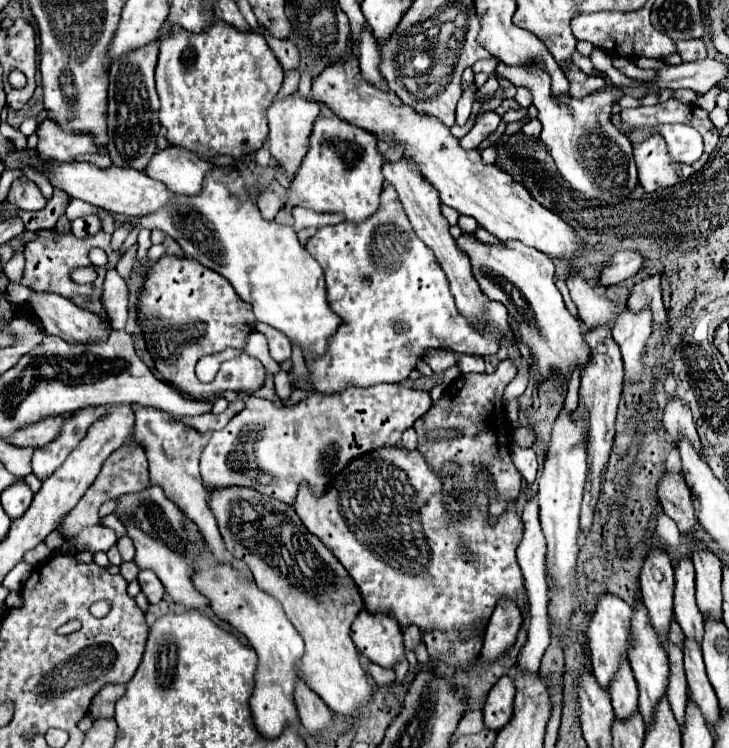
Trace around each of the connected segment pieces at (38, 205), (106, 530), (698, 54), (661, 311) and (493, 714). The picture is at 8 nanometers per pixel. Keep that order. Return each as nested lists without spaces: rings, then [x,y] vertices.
[[[20,177],[12,183],[8,191],[8,203],[24,211],[40,211],[48,205],[48,199],[40,193],[38,185],[28,177]]]
[[[92,525],[92,527],[84,527],[76,537],[74,537],[74,543],[76,545],[82,545],[86,551],[90,551],[92,555],[98,553],[98,551],[108,551],[112,545],[116,545],[118,537],[116,533],[110,529],[110,527],[104,527],[104,525]]]
[[[702,39],[696,41],[676,41],[678,53],[684,61],[698,61],[706,57],[706,45]]]
[[[654,275],[654,277],[648,277],[640,283],[634,285],[632,289],[632,295],[626,303],[626,307],[634,313],[640,313],[644,309],[650,309],[652,311],[652,319],[654,319],[654,325],[666,325],[666,309],[662,305],[662,293],[660,293],[660,277]]]
[[[504,675],[488,693],[486,705],[484,705],[484,723],[492,731],[500,731],[508,721],[512,719],[514,711],[514,679]]]

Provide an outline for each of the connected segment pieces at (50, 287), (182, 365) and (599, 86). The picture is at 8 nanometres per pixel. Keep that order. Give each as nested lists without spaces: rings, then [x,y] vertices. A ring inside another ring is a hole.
[[[44,229],[44,231],[38,231],[38,237],[34,241],[30,241],[30,243],[26,243],[26,247],[24,247],[26,265],[24,265],[24,273],[22,273],[20,283],[26,285],[26,287],[30,287],[30,289],[34,289],[34,291],[54,291],[54,293],[58,293],[58,295],[62,295],[62,297],[66,297],[66,299],[70,299],[74,303],[80,301],[82,305],[86,305],[86,295],[90,295],[92,297],[90,311],[94,311],[96,315],[100,315],[102,321],[108,321],[108,315],[106,315],[104,305],[102,305],[102,281],[104,281],[106,271],[114,269],[116,263],[122,259],[124,253],[126,251],[122,251],[122,249],[112,249],[110,235],[104,233],[104,231],[100,231],[98,235],[94,235],[90,239],[76,239],[72,233],[62,235],[62,233],[56,233],[54,229]],[[92,247],[102,247],[108,253],[108,263],[106,263],[106,267],[96,269],[98,271],[98,279],[94,283],[90,283],[90,285],[78,285],[78,283],[72,281],[70,273],[74,269],[78,269],[78,267],[88,267],[90,265],[88,251]]]
[[[160,257],[150,265],[150,273],[138,301],[138,315],[148,351],[160,377],[182,395],[188,395],[196,401],[212,401],[222,397],[226,391],[256,393],[262,387],[266,375],[264,365],[244,353],[224,361],[216,373],[216,379],[210,383],[200,383],[194,375],[194,367],[200,357],[222,353],[228,347],[242,347],[246,335],[254,331],[256,319],[252,305],[240,301],[234,287],[216,271],[188,257]]]
[[[576,65],[572,69],[566,69],[564,73],[566,73],[568,81],[570,81],[570,95],[574,99],[584,99],[584,97],[588,97],[592,93],[598,93],[598,91],[602,91],[606,87],[604,79],[590,77],[590,75],[582,73]]]

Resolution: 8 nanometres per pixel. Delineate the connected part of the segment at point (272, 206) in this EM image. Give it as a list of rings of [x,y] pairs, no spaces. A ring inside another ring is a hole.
[[[268,191],[260,193],[258,209],[260,209],[260,213],[262,213],[262,217],[266,221],[272,221],[276,217],[276,213],[280,211],[280,207],[282,207],[282,203],[280,203],[280,199],[274,193],[268,193]]]

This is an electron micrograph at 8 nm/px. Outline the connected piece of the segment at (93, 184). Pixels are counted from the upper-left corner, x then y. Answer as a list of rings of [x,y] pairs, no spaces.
[[[76,163],[76,165],[52,165],[48,167],[50,171],[50,183],[62,191],[66,191],[74,199],[82,199],[86,203],[104,207],[114,213],[122,215],[150,215],[160,211],[170,203],[174,197],[166,185],[160,185],[158,181],[152,181],[146,173],[134,171],[134,169],[124,169],[124,167],[108,167],[100,169],[92,163]]]

